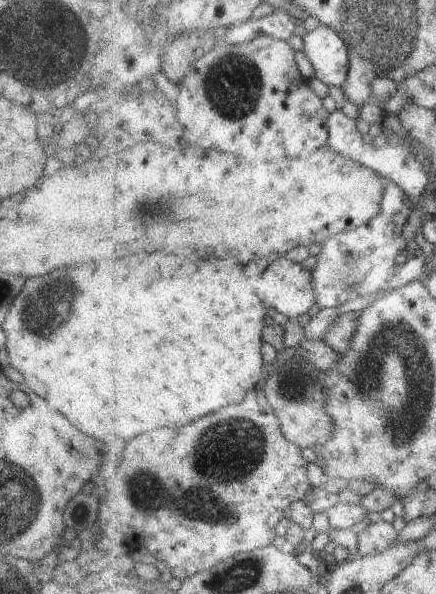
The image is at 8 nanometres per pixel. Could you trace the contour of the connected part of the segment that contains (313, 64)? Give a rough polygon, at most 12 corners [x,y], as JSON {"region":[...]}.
{"region":[[321,24],[303,32],[303,77],[343,88],[350,73],[344,37]]}

